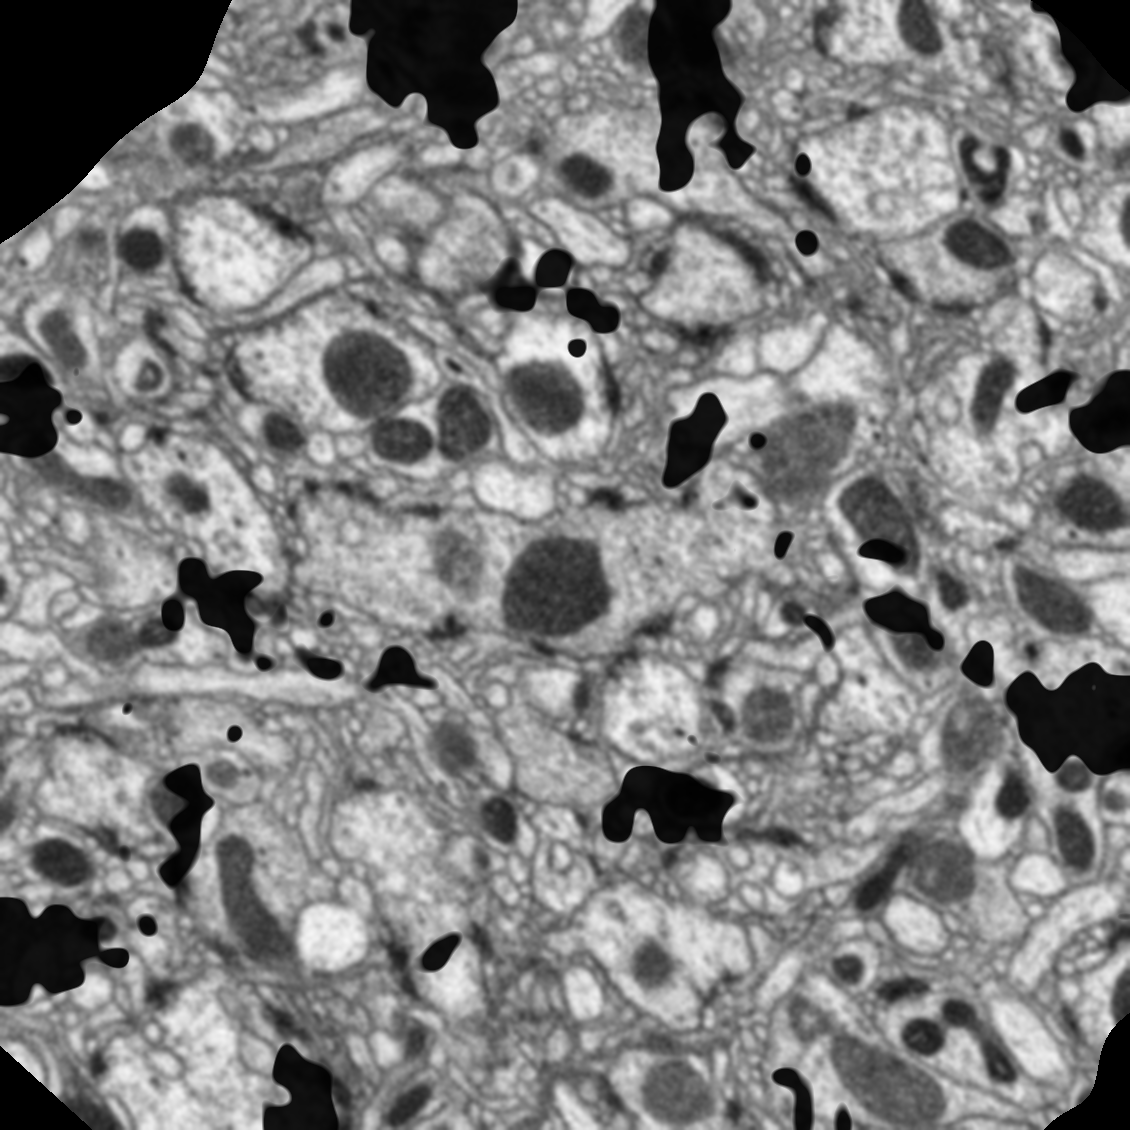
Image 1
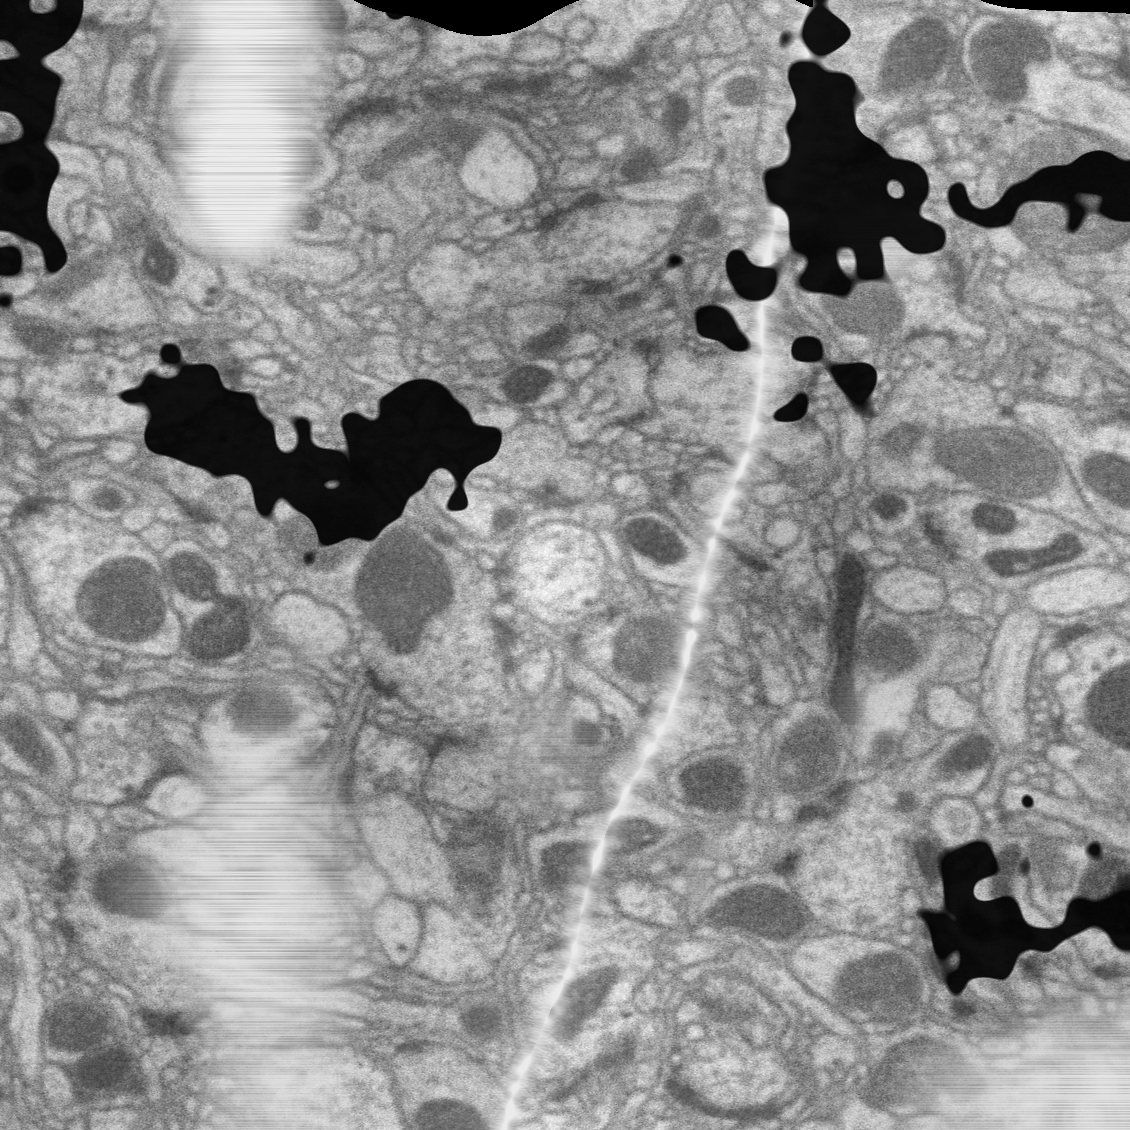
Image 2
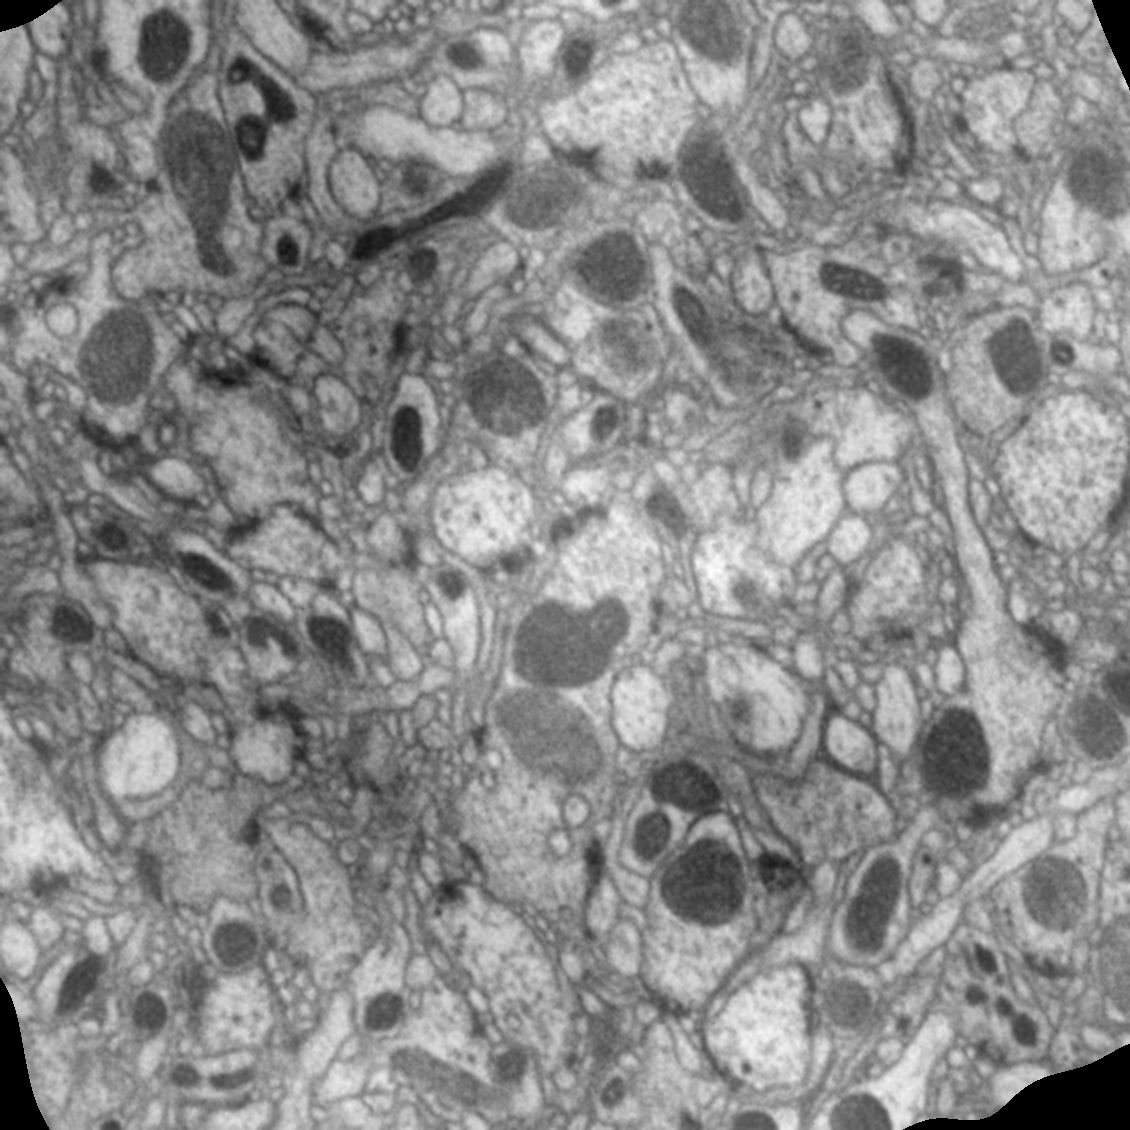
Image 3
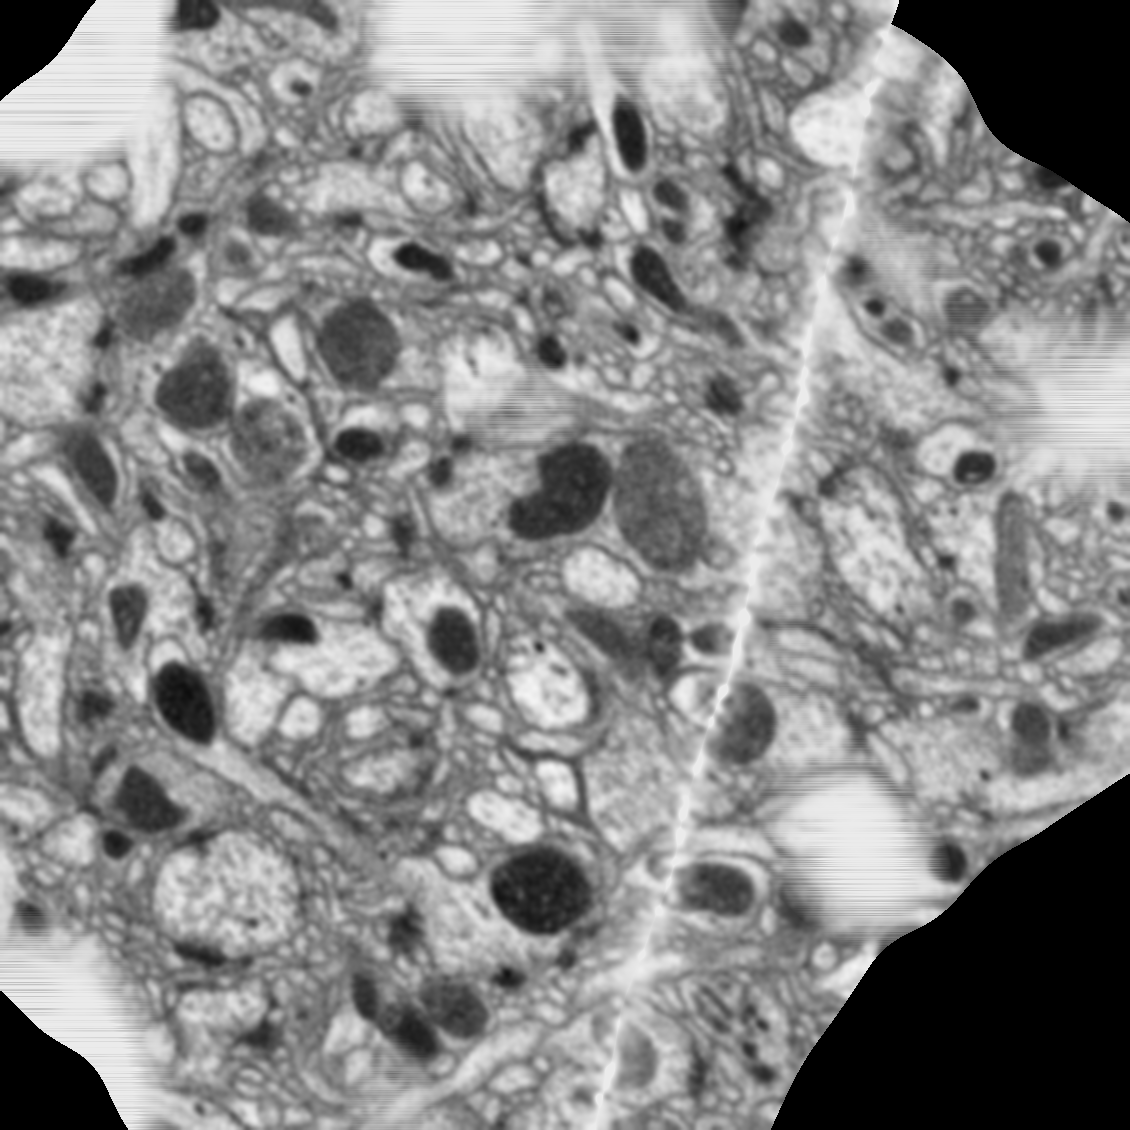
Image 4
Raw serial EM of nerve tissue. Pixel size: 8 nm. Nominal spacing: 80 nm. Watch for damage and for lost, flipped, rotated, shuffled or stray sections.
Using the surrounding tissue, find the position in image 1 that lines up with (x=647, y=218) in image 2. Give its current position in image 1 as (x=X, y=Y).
(x=458, y=1018)

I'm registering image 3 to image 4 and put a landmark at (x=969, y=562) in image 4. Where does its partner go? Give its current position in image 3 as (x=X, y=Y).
(x=468, y=1043)

